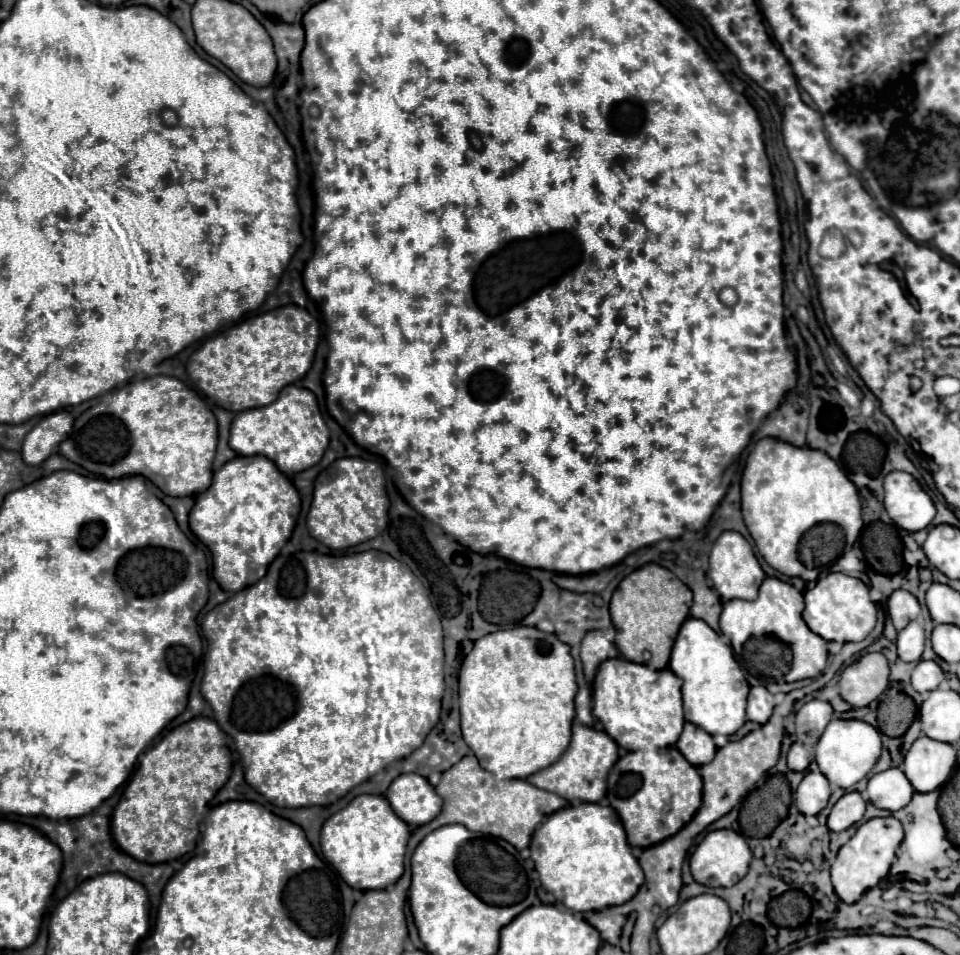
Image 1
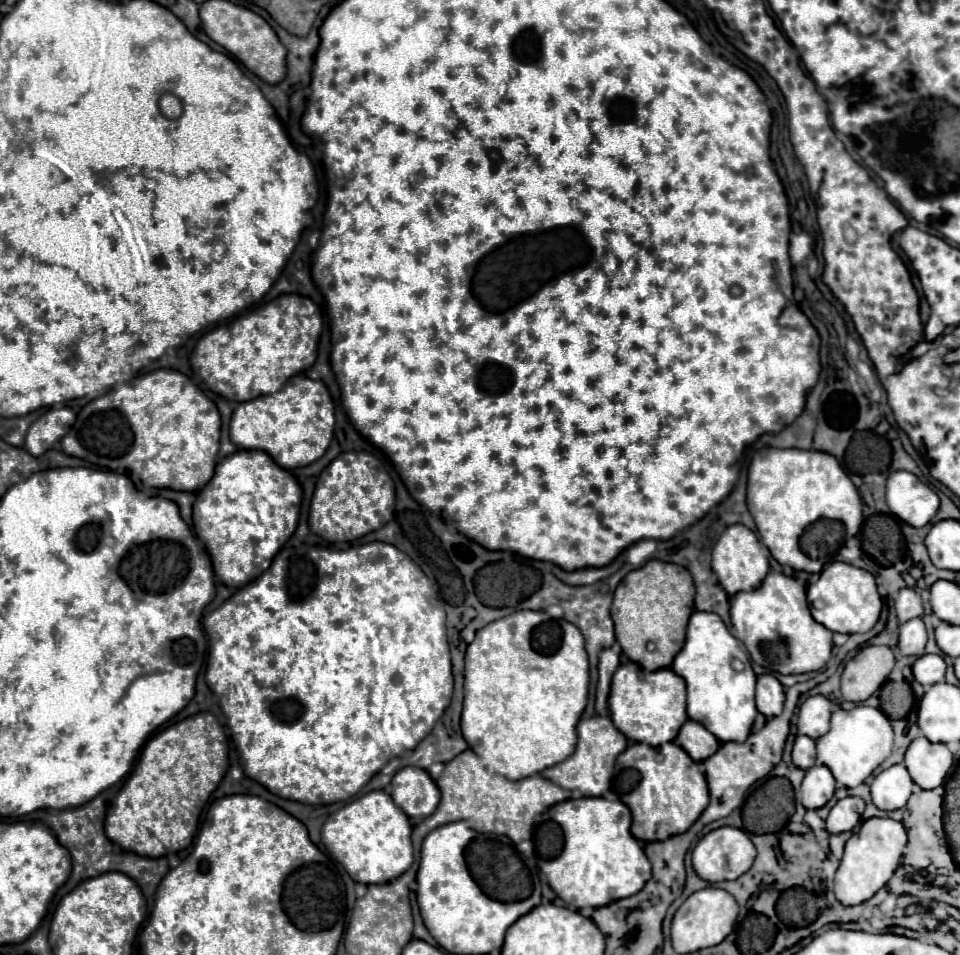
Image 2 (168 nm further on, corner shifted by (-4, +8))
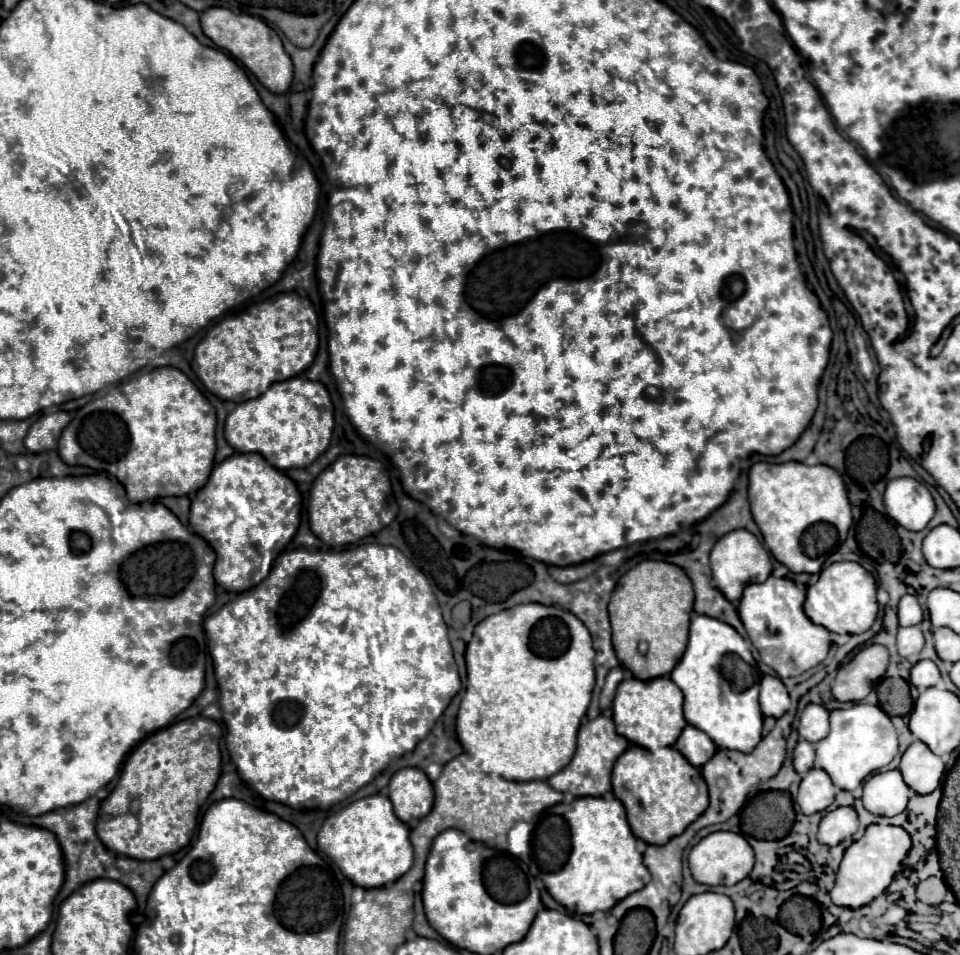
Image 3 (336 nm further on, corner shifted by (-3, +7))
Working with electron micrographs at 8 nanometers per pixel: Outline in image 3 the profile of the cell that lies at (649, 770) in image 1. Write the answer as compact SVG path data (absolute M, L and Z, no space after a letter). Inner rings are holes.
M629 746L613 766L613 794L623 802L629 826L637 838L647 844L667 844L673 836L697 820L707 804L707 784L701 772L671 746L647 752L641 746Z

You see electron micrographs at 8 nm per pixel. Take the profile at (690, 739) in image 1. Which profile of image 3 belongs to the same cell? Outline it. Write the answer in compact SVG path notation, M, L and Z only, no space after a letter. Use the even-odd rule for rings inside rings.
M685 726L685 730L681 732L673 748L679 750L693 766L703 766L717 752L717 746L713 744L713 740L705 732L697 730L695 726Z

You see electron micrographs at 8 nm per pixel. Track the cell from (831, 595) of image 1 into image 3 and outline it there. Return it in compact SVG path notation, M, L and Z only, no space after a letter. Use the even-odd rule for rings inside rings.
M835 562L821 570L817 584L809 586L805 600L805 614L813 624L819 624L835 634L863 634L867 632L879 612L875 598L875 578L857 562Z

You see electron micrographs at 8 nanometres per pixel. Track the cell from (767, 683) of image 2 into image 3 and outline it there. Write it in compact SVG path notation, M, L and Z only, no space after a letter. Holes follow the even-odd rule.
M777 676L761 678L759 704L761 704L761 712L773 718L781 718L789 710L789 694Z

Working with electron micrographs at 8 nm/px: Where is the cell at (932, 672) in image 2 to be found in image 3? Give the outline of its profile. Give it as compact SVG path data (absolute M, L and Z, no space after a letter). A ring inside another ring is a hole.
M921 660L911 668L911 684L925 690L941 680L941 672L933 660Z

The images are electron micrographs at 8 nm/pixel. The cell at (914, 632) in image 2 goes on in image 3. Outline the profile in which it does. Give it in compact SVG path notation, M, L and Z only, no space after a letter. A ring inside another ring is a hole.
M907 626L907 628L899 628L897 632L897 652L899 656L907 658L913 654L919 654L923 648L925 640L923 640L923 632L919 626Z

